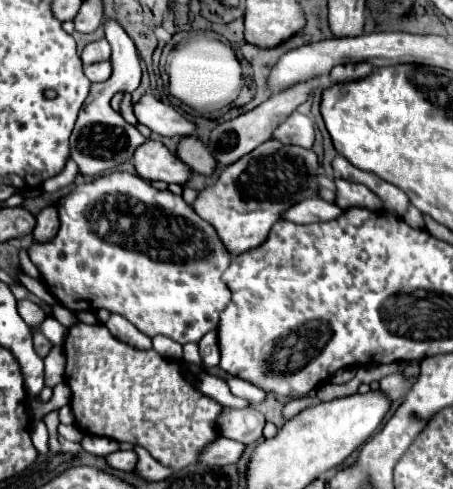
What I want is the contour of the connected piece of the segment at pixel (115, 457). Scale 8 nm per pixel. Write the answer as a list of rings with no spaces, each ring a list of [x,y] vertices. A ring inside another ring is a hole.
[[[116,451],[106,455],[106,463],[118,471],[132,471],[136,465],[136,453],[134,451]]]

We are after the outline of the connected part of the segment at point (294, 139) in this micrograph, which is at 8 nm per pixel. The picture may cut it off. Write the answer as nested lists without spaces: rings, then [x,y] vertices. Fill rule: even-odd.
[[[292,113],[282,125],[276,127],[272,139],[284,143],[284,145],[298,145],[310,149],[314,143],[314,127],[312,119],[302,113]]]

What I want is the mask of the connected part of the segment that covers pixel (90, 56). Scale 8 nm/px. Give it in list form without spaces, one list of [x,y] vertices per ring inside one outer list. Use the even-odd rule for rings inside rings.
[[[100,39],[100,41],[94,41],[94,43],[88,43],[82,51],[82,63],[84,65],[90,65],[90,63],[98,63],[98,61],[106,61],[110,57],[110,45],[106,39]]]

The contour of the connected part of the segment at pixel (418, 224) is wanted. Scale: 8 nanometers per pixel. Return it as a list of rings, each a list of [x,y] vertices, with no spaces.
[[[411,203],[408,207],[406,214],[403,216],[403,219],[406,223],[408,223],[408,225],[413,228],[425,228],[425,222],[422,213]]]

